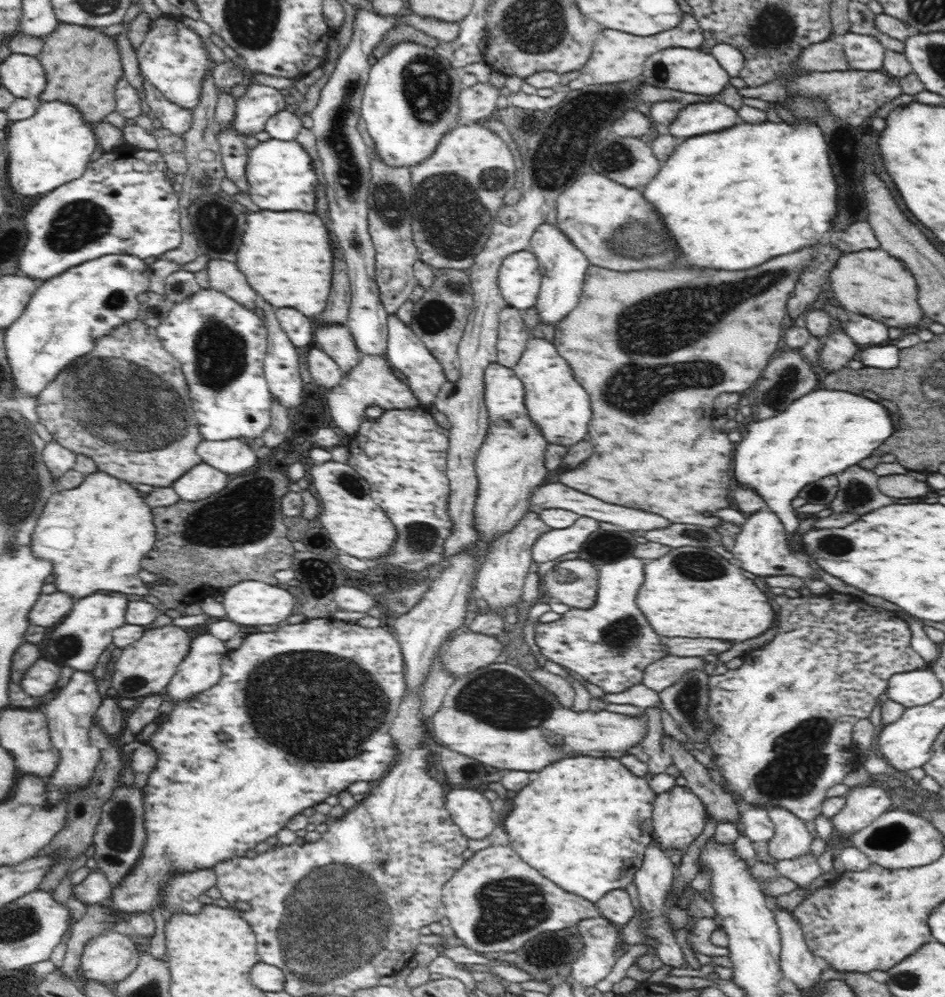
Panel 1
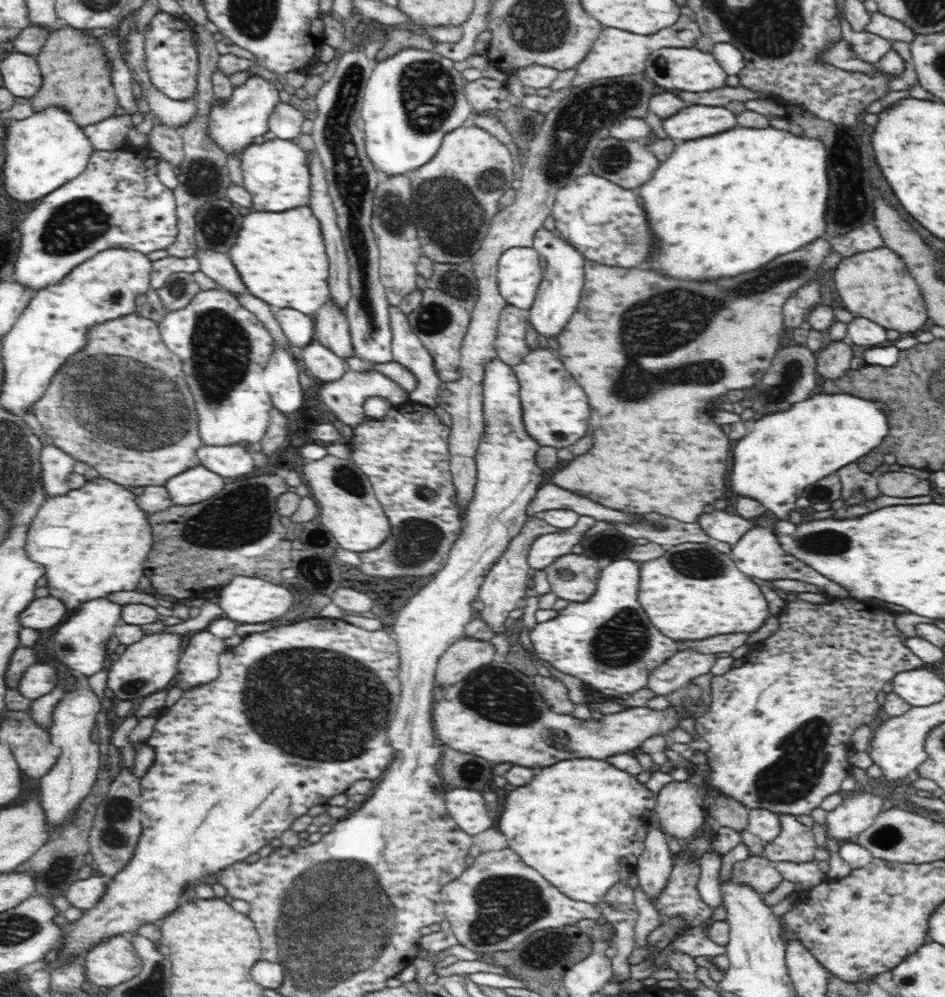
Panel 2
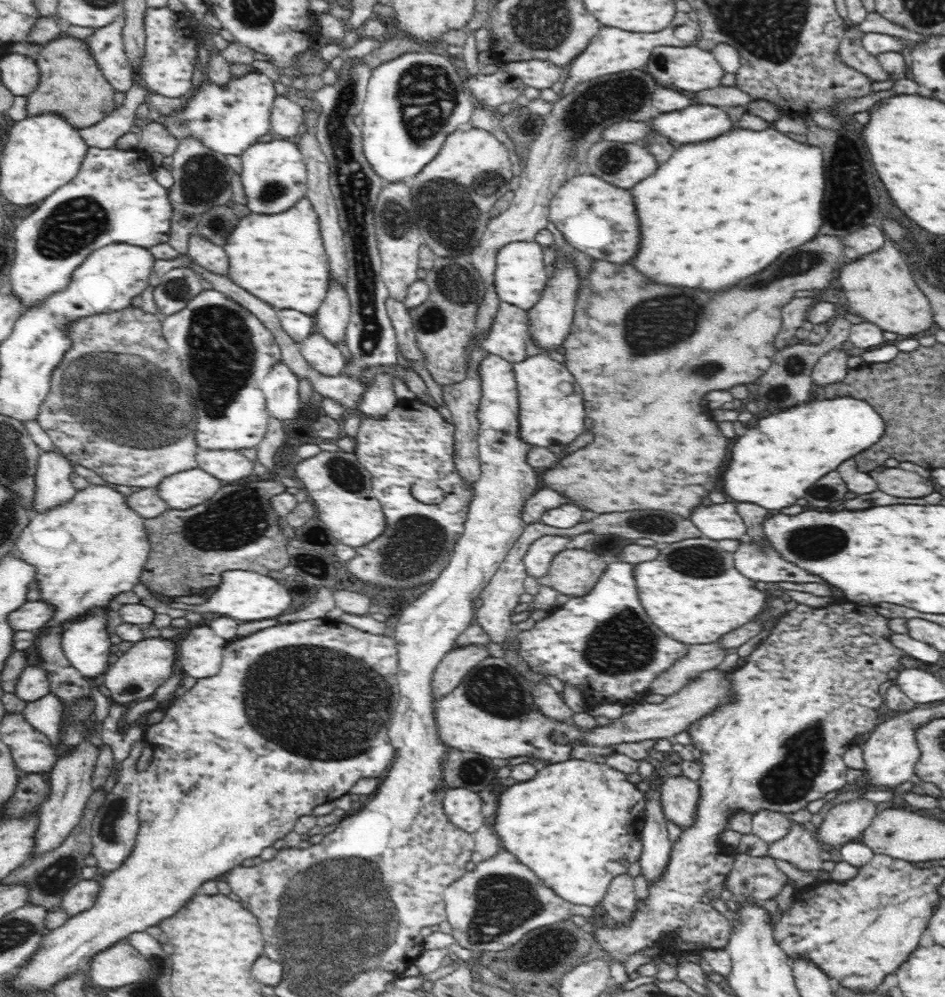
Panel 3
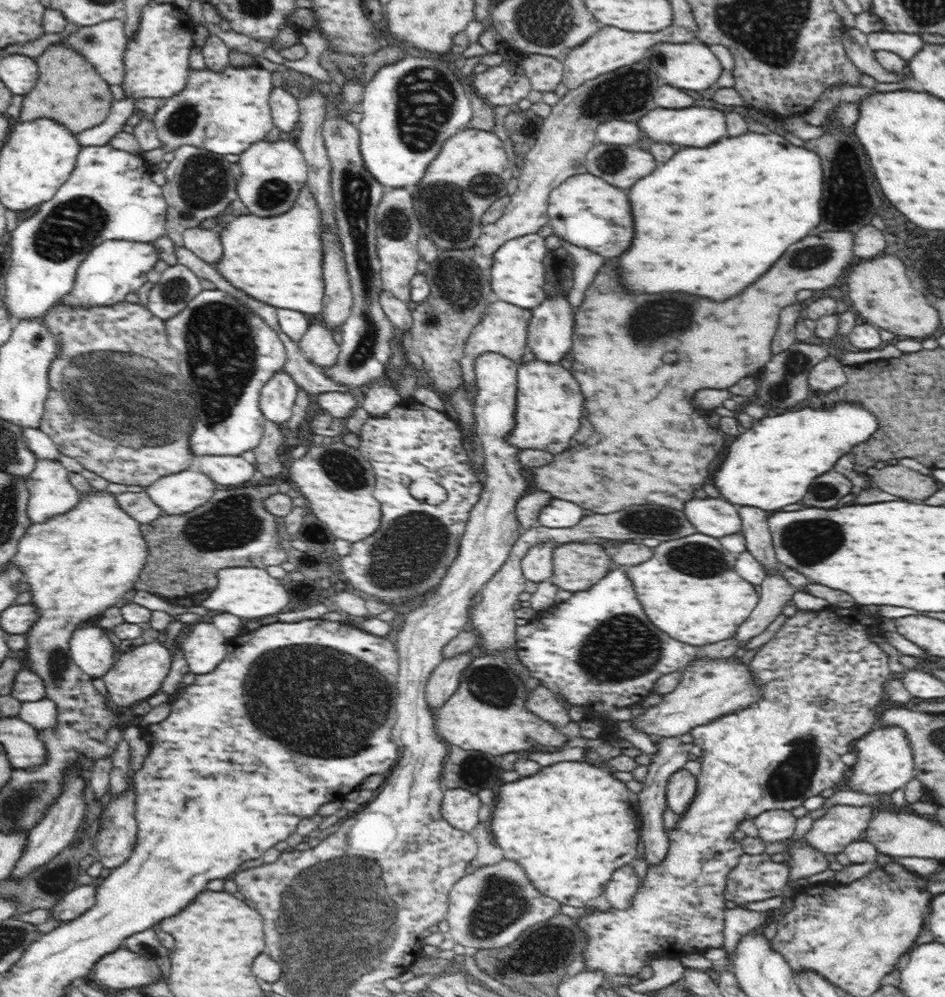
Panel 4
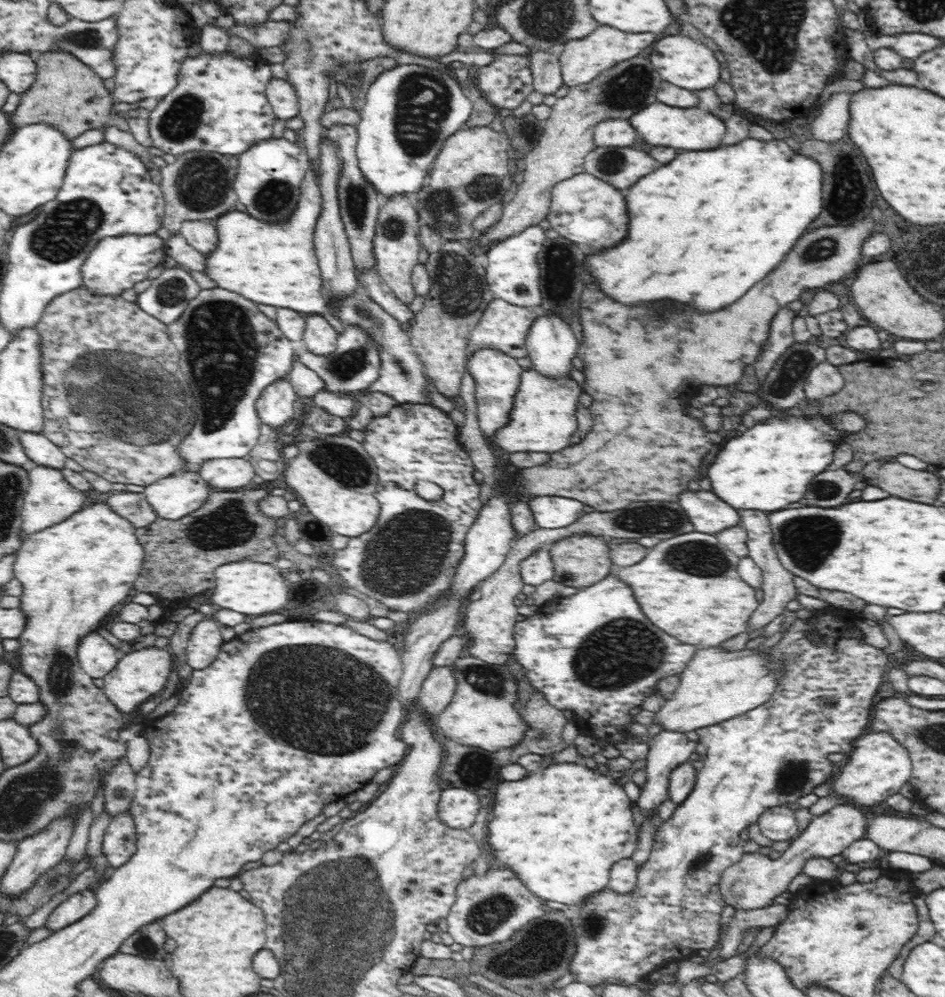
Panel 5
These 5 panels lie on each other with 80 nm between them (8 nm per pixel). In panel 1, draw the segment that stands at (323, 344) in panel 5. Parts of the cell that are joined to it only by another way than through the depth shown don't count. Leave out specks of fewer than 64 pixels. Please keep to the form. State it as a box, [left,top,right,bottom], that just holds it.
[304,344,343,391]

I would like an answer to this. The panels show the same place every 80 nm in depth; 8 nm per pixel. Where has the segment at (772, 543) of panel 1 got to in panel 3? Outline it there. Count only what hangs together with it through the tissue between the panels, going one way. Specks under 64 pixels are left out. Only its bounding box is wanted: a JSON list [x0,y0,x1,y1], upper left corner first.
[732,540,824,584]

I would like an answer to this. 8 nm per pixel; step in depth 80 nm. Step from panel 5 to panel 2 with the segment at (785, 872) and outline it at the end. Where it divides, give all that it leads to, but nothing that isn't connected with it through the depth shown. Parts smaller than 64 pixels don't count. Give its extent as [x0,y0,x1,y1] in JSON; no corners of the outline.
[732,791,884,894]

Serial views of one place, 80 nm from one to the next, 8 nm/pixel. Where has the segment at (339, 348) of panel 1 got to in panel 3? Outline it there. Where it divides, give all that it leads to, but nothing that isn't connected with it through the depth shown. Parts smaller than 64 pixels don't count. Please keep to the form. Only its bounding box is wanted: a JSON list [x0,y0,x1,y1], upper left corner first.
[315,279,350,345]

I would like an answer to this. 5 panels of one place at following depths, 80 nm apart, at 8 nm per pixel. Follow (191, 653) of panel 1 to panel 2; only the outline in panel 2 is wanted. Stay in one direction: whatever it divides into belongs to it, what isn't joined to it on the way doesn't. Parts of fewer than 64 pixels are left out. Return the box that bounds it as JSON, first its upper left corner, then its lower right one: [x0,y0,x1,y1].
[171,630,226,690]

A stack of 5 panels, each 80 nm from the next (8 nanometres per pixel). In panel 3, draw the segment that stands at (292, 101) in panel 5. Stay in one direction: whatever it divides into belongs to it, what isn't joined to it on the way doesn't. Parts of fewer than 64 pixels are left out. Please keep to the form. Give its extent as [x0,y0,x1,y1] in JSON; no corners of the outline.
[271,95,303,138]

